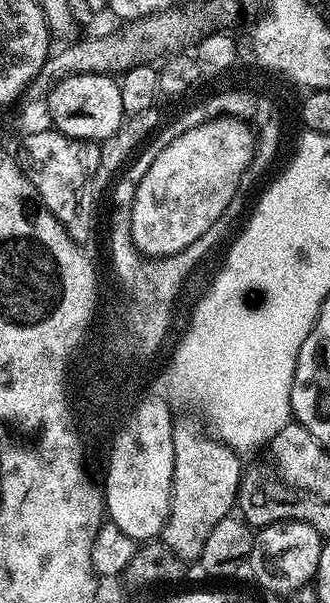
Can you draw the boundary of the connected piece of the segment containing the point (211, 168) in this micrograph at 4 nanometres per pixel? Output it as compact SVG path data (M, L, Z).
M222 117L182 132L167 148L162 149L136 186L136 198L132 206L132 247L144 259L152 260L173 256L197 240L221 216L234 194L239 192L241 178L254 154L256 135L256 131L246 121Z

